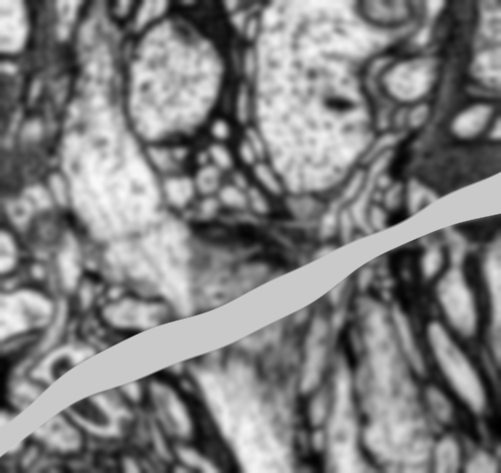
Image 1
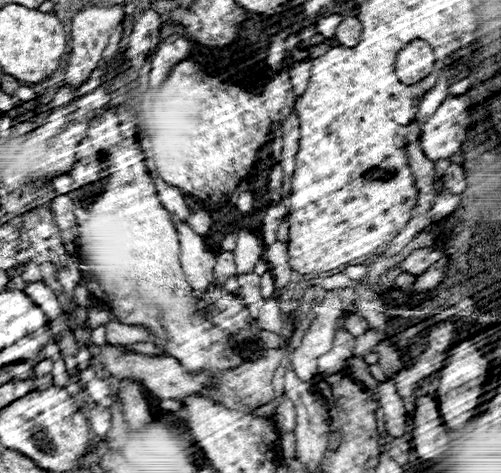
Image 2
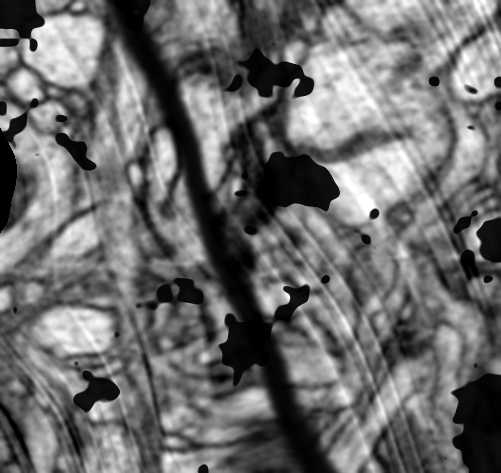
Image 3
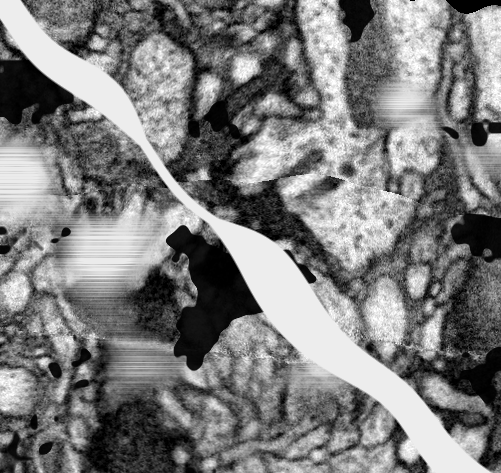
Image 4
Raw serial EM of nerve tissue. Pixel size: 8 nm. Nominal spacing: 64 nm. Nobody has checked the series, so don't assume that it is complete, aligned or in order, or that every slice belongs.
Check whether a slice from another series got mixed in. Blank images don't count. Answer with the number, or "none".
none

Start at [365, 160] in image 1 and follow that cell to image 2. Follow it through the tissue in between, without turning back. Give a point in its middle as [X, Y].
[446, 206]

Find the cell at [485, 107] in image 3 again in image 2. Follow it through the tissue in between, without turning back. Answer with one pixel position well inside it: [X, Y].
[455, 182]

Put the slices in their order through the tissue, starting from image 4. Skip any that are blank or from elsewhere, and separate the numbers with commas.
4, 3, 2, 1

